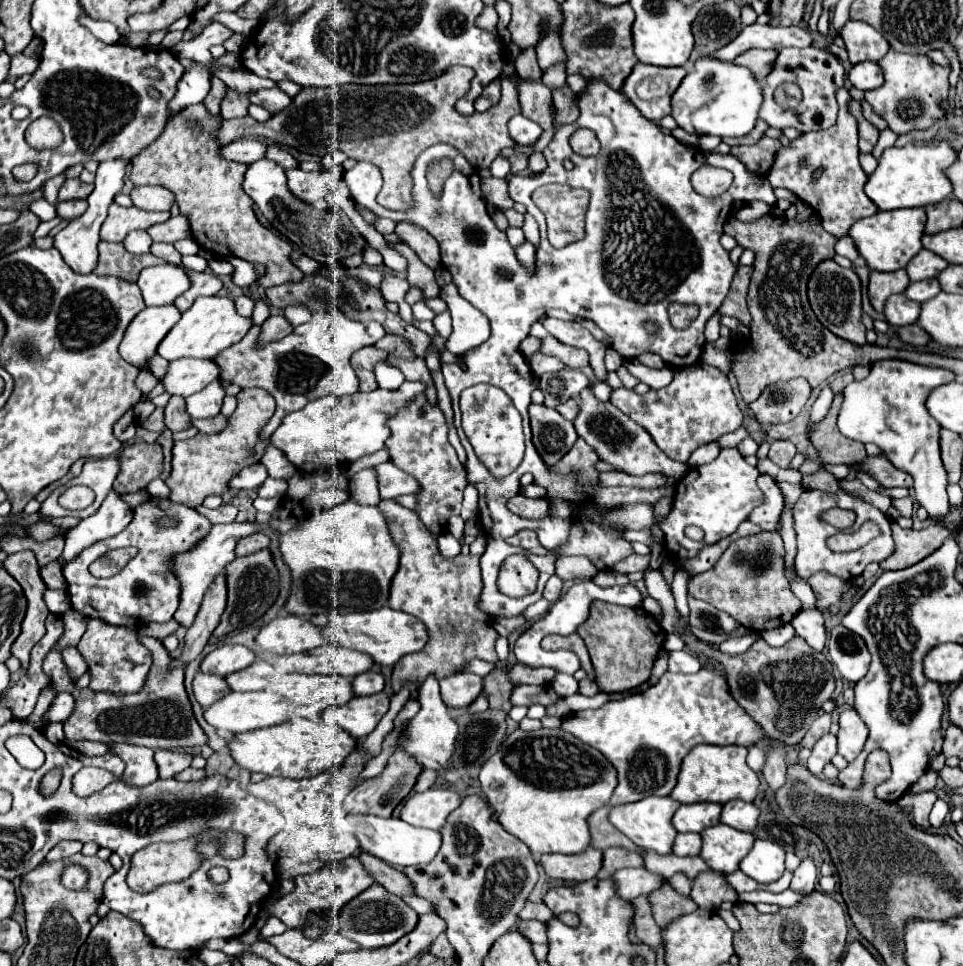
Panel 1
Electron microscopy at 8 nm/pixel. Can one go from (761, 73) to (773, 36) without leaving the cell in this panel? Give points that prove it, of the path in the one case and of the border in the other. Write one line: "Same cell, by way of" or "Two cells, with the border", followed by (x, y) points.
Two cells, with the border (734, 62), (734, 60), (739, 55), (742, 55), (743, 53), (745, 53), (745, 51), (749, 51), (749, 49), (768, 49), (775, 50), (778, 52)

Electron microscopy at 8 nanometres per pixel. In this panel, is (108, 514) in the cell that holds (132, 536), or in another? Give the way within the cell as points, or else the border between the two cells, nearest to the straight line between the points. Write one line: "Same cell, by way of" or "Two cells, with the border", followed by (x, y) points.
Two cells, with the border (75, 558), (82, 554), (83, 549), (94, 545), (97, 541), (114, 537), (123, 529), (126, 529), (128, 522), (131, 522), (133, 518), (132, 510)

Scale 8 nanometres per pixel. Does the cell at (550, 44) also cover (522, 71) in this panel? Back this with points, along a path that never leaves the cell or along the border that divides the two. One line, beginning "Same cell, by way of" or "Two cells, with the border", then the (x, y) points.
Two cells, with the border (535, 48), (537, 63), (544, 72)

